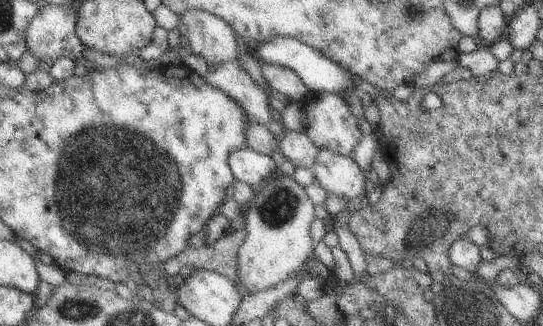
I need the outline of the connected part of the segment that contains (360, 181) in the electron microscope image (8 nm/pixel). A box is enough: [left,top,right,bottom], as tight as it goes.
[312,150,366,200]

